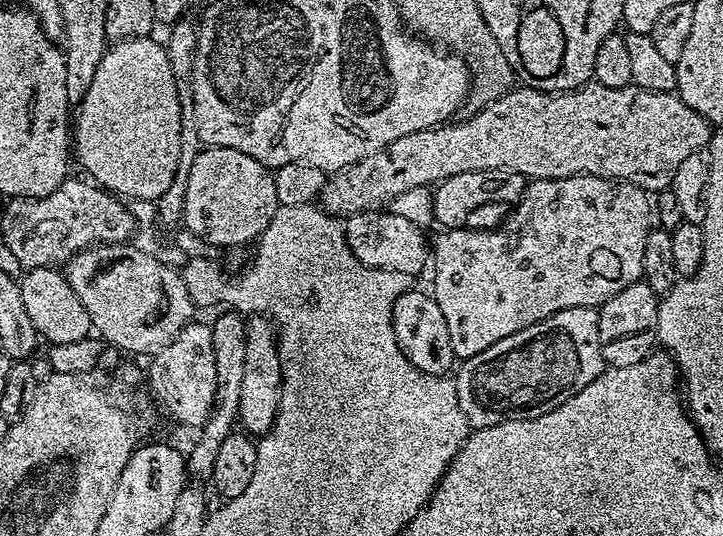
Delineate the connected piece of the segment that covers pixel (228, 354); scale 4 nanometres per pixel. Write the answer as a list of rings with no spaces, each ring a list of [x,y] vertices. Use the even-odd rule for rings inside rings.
[[[226,310],[215,322],[211,323],[212,349],[215,352],[216,364],[216,388],[213,410],[208,416],[207,422],[201,429],[200,434],[204,440],[197,442],[192,452],[189,451],[185,461],[187,475],[198,479],[195,481],[206,482],[211,479],[214,468],[214,459],[218,456],[221,443],[235,429],[239,419],[242,375],[245,370],[247,321],[245,317],[234,310]],[[204,480],[204,481],[200,481]]]

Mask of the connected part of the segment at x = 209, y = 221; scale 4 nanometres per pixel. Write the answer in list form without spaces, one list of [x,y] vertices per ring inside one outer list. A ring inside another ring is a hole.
[[[205,147],[197,153],[189,172],[182,216],[198,239],[220,248],[255,241],[274,218],[277,207],[276,177],[262,162],[229,148]]]

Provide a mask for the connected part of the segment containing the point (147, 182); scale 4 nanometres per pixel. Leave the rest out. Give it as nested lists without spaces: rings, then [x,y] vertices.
[[[124,38],[113,43],[101,58],[94,80],[78,105],[80,113],[74,116],[75,159],[76,156],[80,159],[81,166],[89,172],[87,175],[99,187],[129,201],[158,201],[170,188],[178,170],[180,104],[177,80],[171,72],[165,45],[152,40]]]

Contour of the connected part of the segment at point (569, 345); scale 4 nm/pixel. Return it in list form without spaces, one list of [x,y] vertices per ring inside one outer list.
[[[571,308],[541,324],[518,330],[518,334],[510,334],[507,343],[516,345],[505,347],[505,352],[493,360],[485,359],[480,373],[472,380],[472,396],[477,406],[492,418],[529,420],[574,398],[606,368],[600,349],[599,317],[595,308]]]

